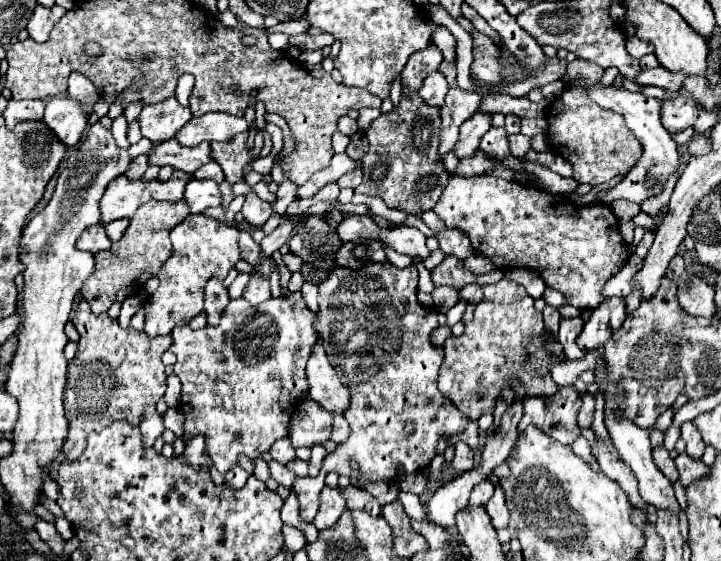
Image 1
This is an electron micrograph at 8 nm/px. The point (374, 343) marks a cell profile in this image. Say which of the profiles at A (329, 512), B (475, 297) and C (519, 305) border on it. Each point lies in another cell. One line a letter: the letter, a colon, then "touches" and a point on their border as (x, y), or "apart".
A: touches (319, 503)
B: apart
C: touches (442, 392)

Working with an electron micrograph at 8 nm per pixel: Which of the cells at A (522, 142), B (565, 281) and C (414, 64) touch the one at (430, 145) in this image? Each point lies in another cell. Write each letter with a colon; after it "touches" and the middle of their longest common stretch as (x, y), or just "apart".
A: apart
B: touches (442, 192)
C: touches (410, 91)

